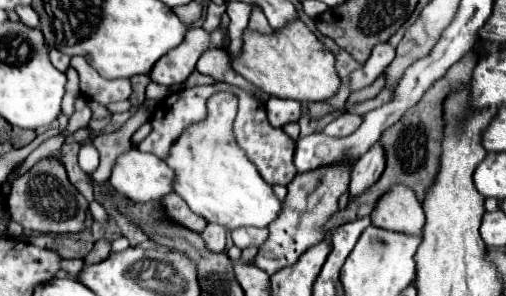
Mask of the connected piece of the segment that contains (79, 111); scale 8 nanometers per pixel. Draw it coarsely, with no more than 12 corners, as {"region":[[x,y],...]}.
{"region":[[82,93],[76,95],[74,113],[64,127],[70,137],[86,129],[92,111]]}

